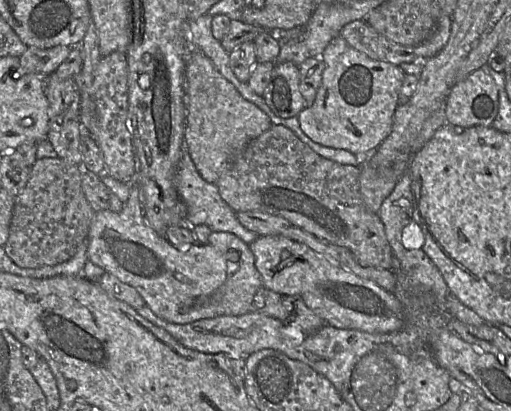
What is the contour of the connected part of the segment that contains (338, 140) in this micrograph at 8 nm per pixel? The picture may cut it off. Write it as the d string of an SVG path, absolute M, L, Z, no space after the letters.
M339 35L320 57L325 65L322 82L315 101L297 116L300 127L320 145L347 150L358 158L368 156L392 129L405 74L397 65L368 58Z

